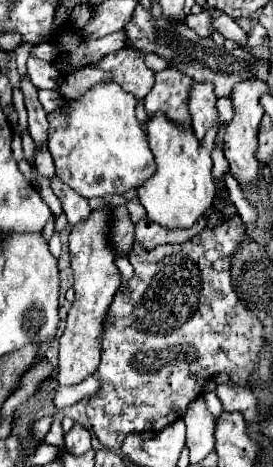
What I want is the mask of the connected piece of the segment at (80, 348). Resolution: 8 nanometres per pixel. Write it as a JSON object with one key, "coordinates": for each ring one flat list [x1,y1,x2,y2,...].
{"coordinates":[[101,205,95,209,85,223,77,223,69,235,69,255,73,269,73,289,75,301,67,315,67,325,59,337,59,385,77,385,87,375,95,373,99,367,101,355,101,337,107,311,113,303,113,295,119,289,119,273,113,265,115,253,107,243,107,225,109,225,109,207]]}

